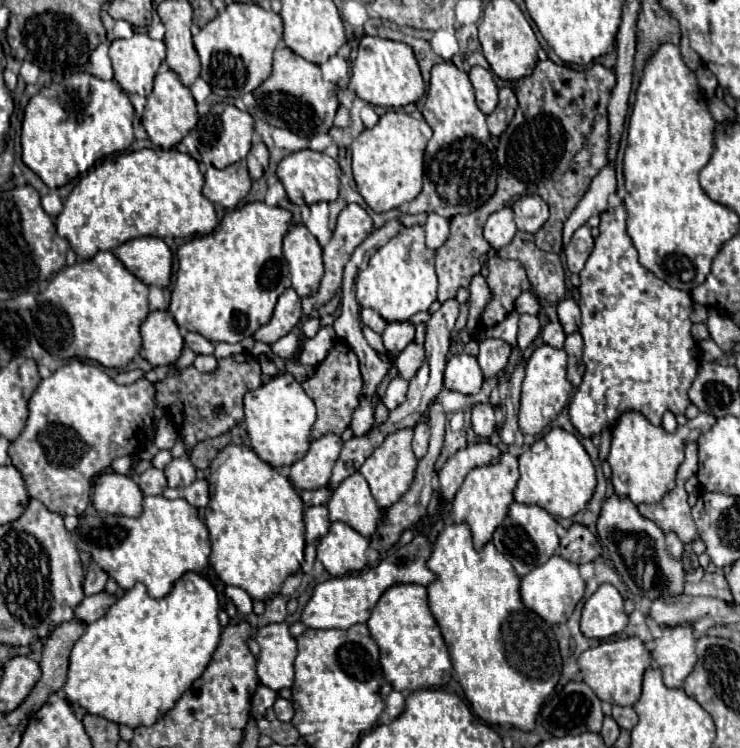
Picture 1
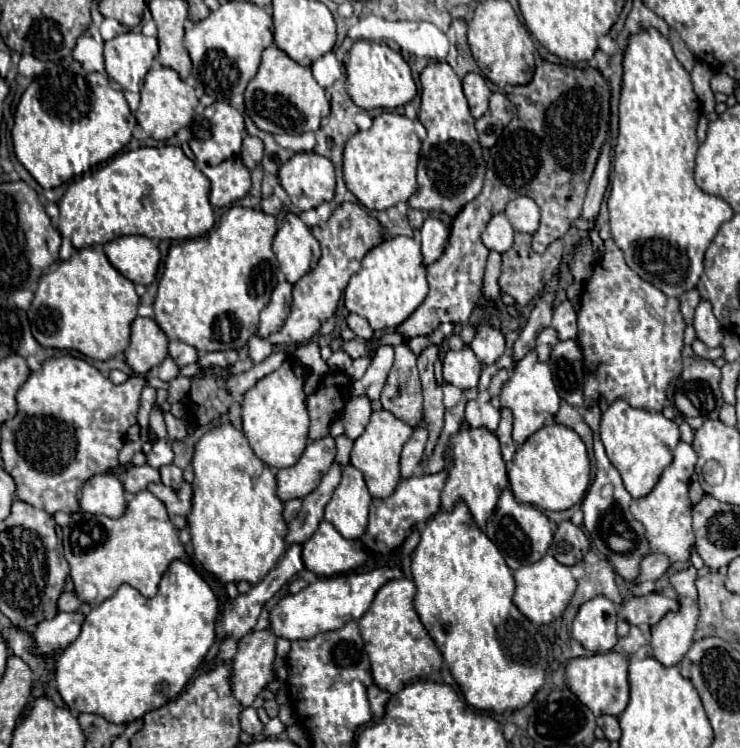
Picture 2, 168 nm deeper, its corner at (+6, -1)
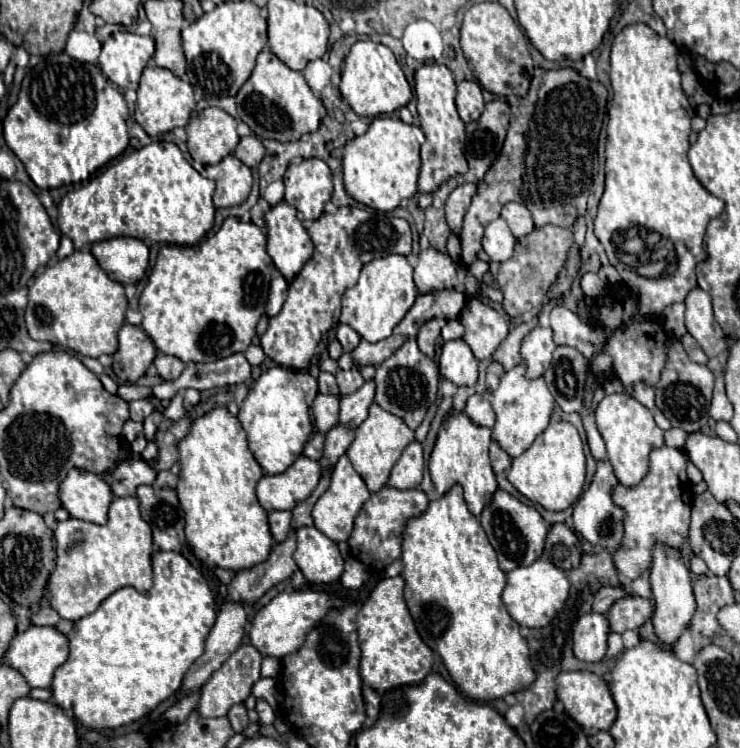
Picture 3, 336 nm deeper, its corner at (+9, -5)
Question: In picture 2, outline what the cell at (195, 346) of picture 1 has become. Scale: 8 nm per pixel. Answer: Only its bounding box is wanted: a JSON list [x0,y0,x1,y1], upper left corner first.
[169,341,197,367]

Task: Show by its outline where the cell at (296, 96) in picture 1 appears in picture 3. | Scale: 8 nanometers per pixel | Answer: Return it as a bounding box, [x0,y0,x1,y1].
[236,47,326,141]

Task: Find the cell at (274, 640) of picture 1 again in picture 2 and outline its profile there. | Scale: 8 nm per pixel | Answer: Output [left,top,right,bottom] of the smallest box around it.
[229,629,277,707]

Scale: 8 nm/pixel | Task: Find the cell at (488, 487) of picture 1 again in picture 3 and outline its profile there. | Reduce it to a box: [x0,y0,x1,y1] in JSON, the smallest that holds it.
[430,413,498,519]

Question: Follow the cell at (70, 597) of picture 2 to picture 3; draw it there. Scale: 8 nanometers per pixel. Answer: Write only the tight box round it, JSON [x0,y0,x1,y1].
[32,605,60,625]

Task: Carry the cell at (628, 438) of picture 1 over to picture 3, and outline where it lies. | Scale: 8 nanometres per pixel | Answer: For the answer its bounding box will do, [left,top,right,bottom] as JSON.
[596,393,664,485]

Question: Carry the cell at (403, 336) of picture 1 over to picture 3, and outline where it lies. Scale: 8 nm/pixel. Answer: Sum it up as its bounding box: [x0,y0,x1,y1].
[340,379,376,427]

